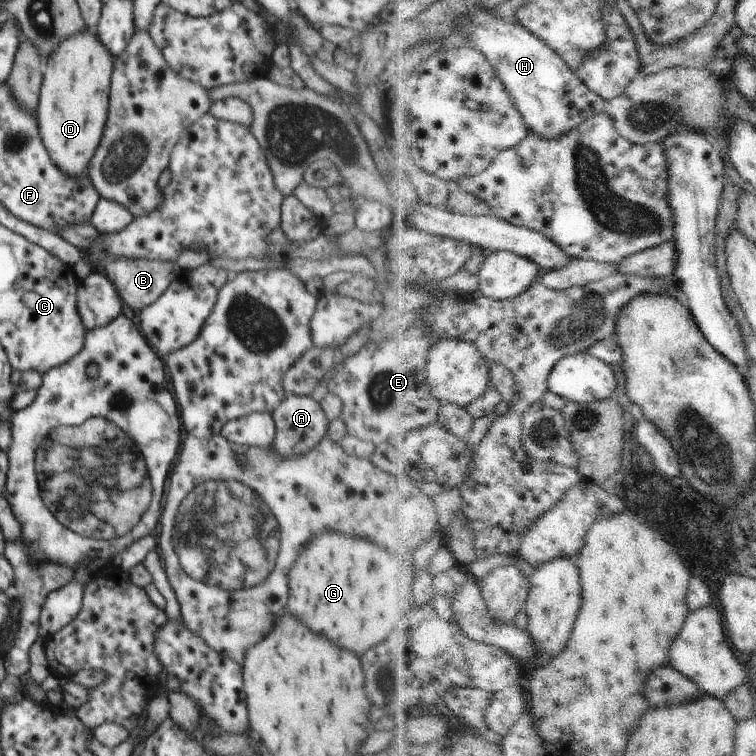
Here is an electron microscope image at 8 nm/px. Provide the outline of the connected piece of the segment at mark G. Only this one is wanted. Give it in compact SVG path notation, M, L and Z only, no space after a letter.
M336 531L321 533L310 540L310 544L304 544L304 552L290 572L290 594L294 598L288 602L288 610L294 618L302 620L306 628L310 628L314 634L326 636L334 646L364 654L391 634L397 634L400 623L403 630L407 630L408 613L415 606L415 560L416 556L409 556L409 559L406 556L392 558L386 549L366 539L352 538Z

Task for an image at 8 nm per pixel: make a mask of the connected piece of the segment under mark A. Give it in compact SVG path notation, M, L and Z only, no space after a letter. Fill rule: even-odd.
M287 395L273 410L275 437L270 448L281 458L296 458L310 452L324 437L327 436L329 425L321 404L308 395Z

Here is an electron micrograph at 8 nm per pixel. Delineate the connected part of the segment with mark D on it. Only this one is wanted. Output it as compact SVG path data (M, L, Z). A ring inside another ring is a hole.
M87 25L80 32L64 38L56 50L58 52L54 52L46 62L48 70L44 70L40 104L37 104L38 124L40 124L44 146L58 168L67 175L81 177L86 173L87 166L94 156L107 121L114 58L109 48L99 39L96 31L88 28Z

